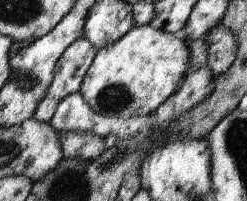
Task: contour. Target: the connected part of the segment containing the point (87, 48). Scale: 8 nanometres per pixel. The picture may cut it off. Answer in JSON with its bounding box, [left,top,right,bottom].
[33,38,97,123]

